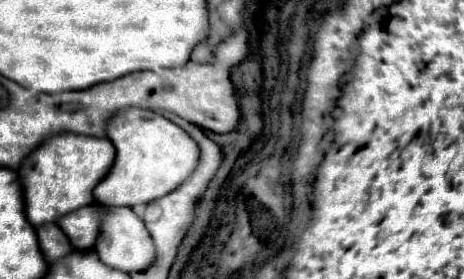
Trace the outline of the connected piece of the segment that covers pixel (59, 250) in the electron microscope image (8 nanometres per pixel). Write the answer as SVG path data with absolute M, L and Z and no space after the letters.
M43 224L43 226L35 228L35 232L39 238L39 248L47 262L55 262L73 250L67 236L63 236L63 232L57 224Z

